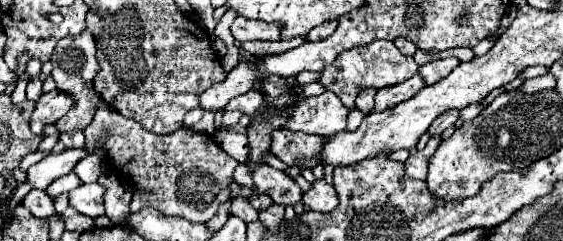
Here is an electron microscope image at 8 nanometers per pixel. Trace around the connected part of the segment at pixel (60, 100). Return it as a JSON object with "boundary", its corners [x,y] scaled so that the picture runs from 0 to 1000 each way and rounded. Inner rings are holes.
{"boundary":[[[91,373],[91,382],[76,390],[66,415],[66,440],[62,440],[62,465],[59,465],[59,490],[55,490],[59,556],[73,564],[80,523],[101,506],[112,473],[119,473],[126,432],[130,432],[130,415],[119,390],[112,390],[108,373]]]}

